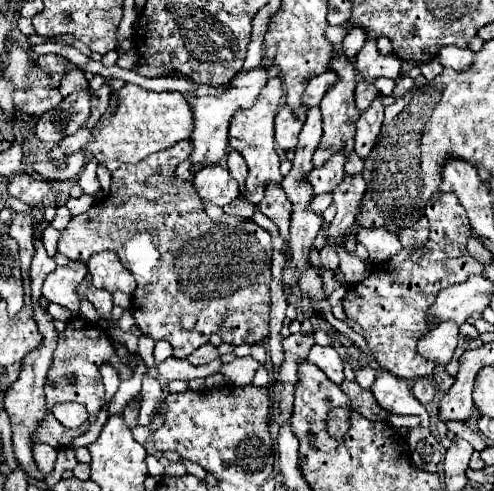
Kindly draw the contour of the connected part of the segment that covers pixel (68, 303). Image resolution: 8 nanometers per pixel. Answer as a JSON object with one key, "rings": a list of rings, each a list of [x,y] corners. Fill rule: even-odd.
{"rings":[[[82,264],[72,266],[56,266],[52,274],[48,274],[42,294],[48,302],[66,306],[68,310],[78,310],[80,296],[76,296],[78,286],[86,276],[86,268]]]}

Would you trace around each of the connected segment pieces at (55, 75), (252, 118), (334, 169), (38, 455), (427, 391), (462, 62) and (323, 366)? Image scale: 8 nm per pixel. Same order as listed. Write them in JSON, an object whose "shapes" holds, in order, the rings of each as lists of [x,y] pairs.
{"shapes":[[[[52,53],[39,56],[36,62],[39,66],[42,66],[42,68],[46,68],[46,72],[50,74],[50,78],[52,78],[52,84],[54,84],[54,86],[58,86],[58,84],[60,84],[64,70],[74,66],[70,63],[70,65],[66,65],[65,68],[65,63],[69,61],[61,55]]],[[[272,78],[264,90],[260,92],[260,98],[256,100],[256,106],[248,108],[248,110],[240,110],[240,114],[236,114],[236,118],[232,118],[230,122],[230,134],[228,134],[228,144],[232,150],[240,152],[248,164],[248,178],[246,178],[246,200],[252,204],[258,204],[264,194],[266,194],[266,186],[278,184],[282,182],[282,174],[278,170],[280,166],[280,158],[276,154],[276,146],[274,146],[274,116],[278,112],[278,104],[282,98],[282,82],[280,78]]],[[[334,154],[322,168],[314,168],[308,174],[308,182],[314,188],[314,194],[322,194],[322,192],[332,192],[346,176],[344,166],[348,162],[350,154]]],[[[34,442],[32,444],[32,454],[34,454],[38,470],[42,470],[44,474],[50,474],[52,468],[54,468],[54,462],[56,462],[56,450],[52,446],[48,446],[48,444]]],[[[420,378],[412,384],[412,394],[422,402],[422,404],[428,404],[432,398],[434,398],[434,386],[430,380],[426,378]]],[[[442,46],[436,60],[452,70],[468,70],[474,62],[474,52],[470,48],[456,48],[456,46]]],[[[312,346],[310,354],[308,354],[308,362],[316,364],[326,376],[330,382],[336,382],[338,386],[344,382],[344,374],[342,374],[342,360],[340,360],[340,354],[334,346]]]]}

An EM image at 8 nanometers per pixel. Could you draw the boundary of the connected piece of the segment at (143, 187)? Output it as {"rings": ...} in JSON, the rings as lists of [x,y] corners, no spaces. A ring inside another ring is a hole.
{"rings":[[[182,140],[168,150],[160,150],[144,158],[144,162],[120,166],[112,174],[110,196],[100,198],[90,206],[88,212],[74,216],[58,240],[58,252],[70,260],[86,262],[98,252],[114,250],[122,266],[130,270],[138,282],[130,308],[136,326],[152,340],[170,342],[176,358],[186,358],[192,354],[198,346],[208,342],[210,334],[218,334],[222,342],[232,346],[260,342],[268,336],[270,320],[270,234],[252,220],[238,216],[222,214],[218,222],[208,218],[194,186],[190,182],[172,178],[172,170],[190,154],[190,150],[190,140]],[[184,314],[196,316],[196,326],[192,330],[182,328],[180,320]]]}

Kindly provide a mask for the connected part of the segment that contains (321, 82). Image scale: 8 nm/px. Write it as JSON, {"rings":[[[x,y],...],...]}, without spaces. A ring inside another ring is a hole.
{"rings":[[[326,70],[324,74],[312,78],[310,84],[308,84],[308,88],[304,90],[304,104],[308,108],[318,106],[320,100],[322,100],[322,96],[324,96],[324,92],[328,88],[332,88],[332,84],[336,84],[336,82],[338,82],[338,74],[334,70]]]}

